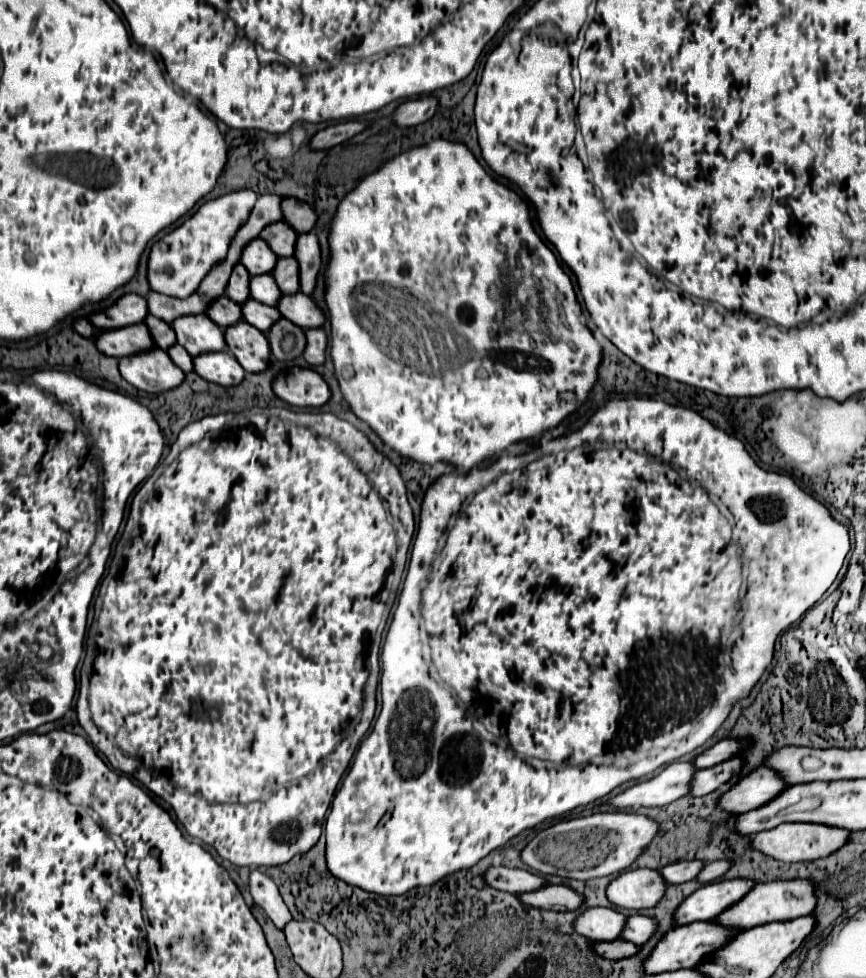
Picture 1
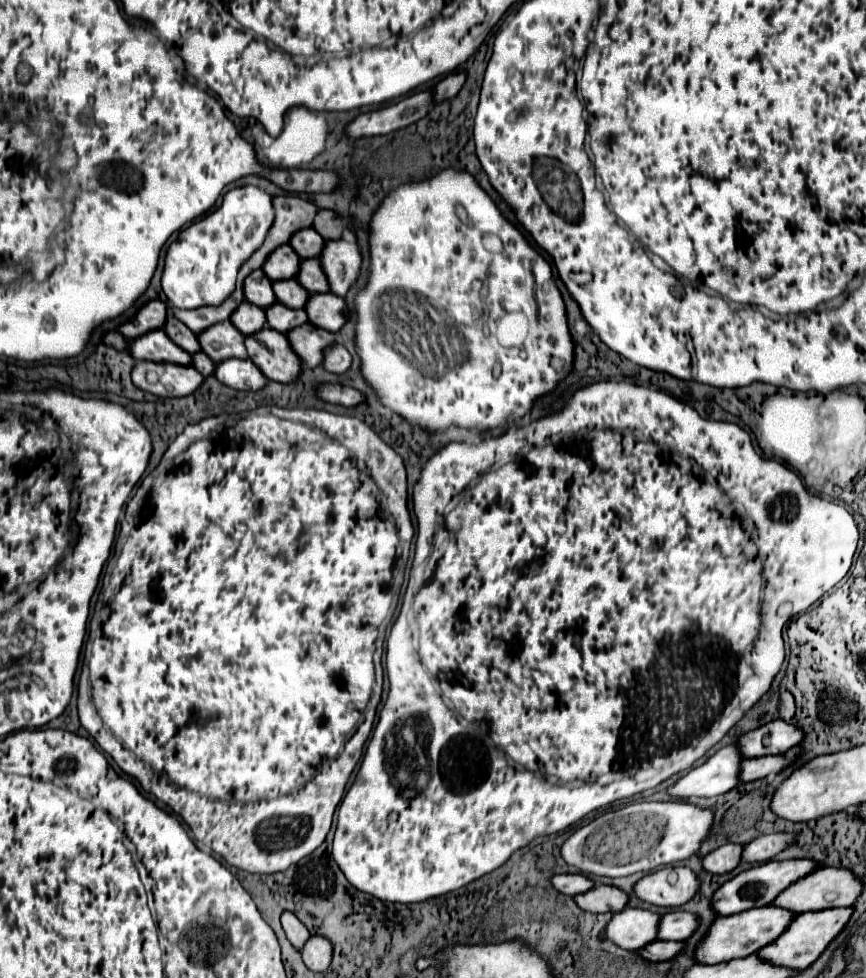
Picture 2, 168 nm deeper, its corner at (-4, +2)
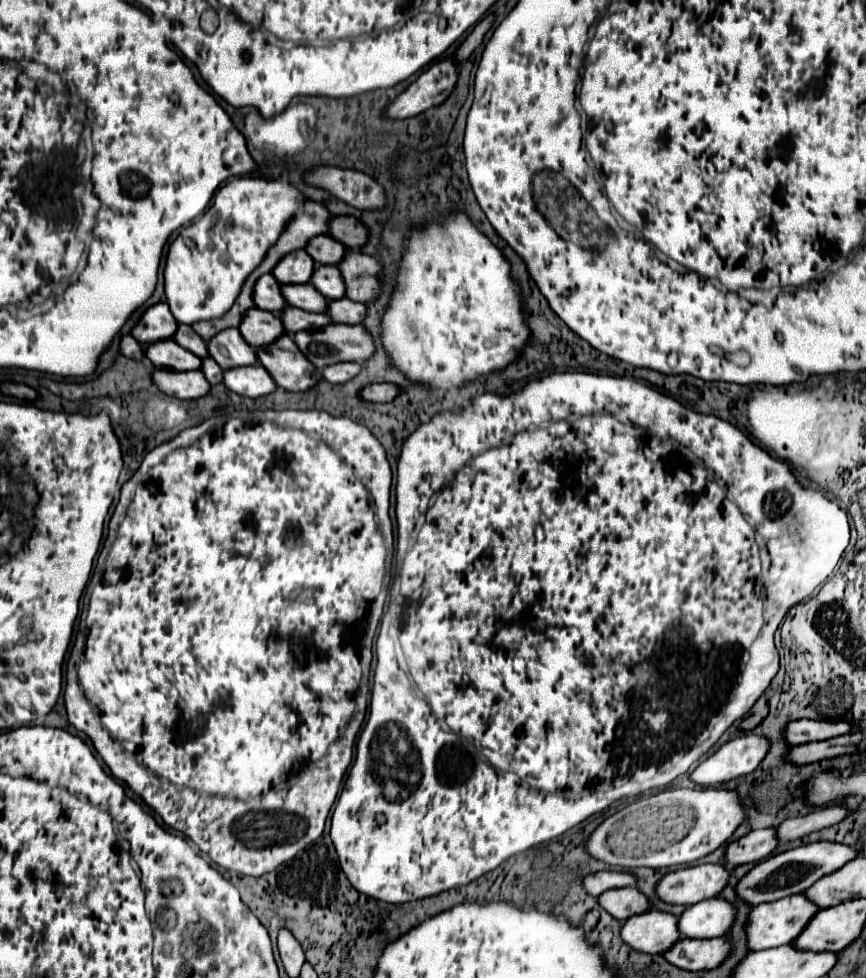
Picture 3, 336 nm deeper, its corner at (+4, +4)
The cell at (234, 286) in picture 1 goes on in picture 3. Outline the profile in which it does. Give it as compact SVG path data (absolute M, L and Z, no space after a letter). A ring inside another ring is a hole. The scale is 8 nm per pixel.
M264 274L256 282L256 288L254 288L254 302L256 302L256 306L260 310L280 314L280 310L284 310L284 306L288 306L280 288L282 288L282 284L272 274Z

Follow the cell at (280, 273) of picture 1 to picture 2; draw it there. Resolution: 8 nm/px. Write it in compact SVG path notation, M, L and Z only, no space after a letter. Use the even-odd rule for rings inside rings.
M308 258L300 262L300 272L296 274L296 280L308 292L328 292L328 280L316 258Z

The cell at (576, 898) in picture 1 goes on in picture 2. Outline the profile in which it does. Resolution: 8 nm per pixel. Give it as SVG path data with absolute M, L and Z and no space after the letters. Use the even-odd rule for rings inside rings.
M596 886L592 888L592 892L574 896L574 900L586 912L620 912L624 910L628 896L614 886Z

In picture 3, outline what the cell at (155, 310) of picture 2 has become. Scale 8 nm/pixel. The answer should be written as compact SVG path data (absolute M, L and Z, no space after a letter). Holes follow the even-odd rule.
M156 304L144 312L140 322L132 330L132 336L140 344L148 346L148 344L172 338L172 334L176 332L176 326L178 326L178 322L176 322L176 318L172 318L172 312L168 310L168 306Z

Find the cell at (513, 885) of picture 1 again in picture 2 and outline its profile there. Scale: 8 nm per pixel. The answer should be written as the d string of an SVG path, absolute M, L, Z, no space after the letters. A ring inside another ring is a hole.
M556 874L552 876L552 884L556 884L558 892L564 892L568 896L582 894L594 886L594 882L582 874Z

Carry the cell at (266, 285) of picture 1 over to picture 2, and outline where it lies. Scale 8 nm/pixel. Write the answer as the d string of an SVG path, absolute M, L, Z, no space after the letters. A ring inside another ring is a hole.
M276 280L272 282L272 290L276 292L276 300L288 308L304 308L310 292L300 288L296 280Z

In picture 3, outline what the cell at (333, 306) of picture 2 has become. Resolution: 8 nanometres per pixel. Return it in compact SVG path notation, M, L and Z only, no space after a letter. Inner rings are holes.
M348 298L330 300L326 314L332 318L332 322L362 324L362 320L366 318L366 304L360 304L360 302L348 300Z

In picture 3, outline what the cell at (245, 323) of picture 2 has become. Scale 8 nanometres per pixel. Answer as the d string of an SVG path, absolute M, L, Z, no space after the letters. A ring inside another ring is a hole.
M248 310L242 324L240 324L240 334L244 336L244 340L248 344L252 344L254 348L260 346L268 346L272 344L276 338L284 336L284 324L280 322L278 314L272 312L264 312L264 310Z

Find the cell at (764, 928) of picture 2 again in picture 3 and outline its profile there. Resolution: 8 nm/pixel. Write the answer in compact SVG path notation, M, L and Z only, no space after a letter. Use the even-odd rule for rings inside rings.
M794 894L786 896L774 902L760 904L752 910L746 932L748 932L748 946L750 950L766 950L766 948L776 948L782 944L790 944L792 940L798 938L798 934L806 928L806 924L816 916L820 908L806 898L806 894Z

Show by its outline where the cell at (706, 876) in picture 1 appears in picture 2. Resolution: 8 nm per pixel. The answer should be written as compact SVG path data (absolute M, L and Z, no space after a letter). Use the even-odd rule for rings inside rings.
M790 834L760 836L760 838L752 840L750 844L746 844L742 848L742 862L744 864L750 864L750 862L768 862L770 858L774 858L790 842L792 842Z

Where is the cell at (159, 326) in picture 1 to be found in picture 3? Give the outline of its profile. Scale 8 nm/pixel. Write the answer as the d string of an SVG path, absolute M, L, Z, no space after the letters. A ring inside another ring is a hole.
M180 324L178 330L176 330L176 334L174 334L174 340L176 340L182 348L190 350L192 354L196 354L198 358L206 358L206 356L208 356L206 342L204 342L204 340L202 340L194 330L192 330L192 326Z

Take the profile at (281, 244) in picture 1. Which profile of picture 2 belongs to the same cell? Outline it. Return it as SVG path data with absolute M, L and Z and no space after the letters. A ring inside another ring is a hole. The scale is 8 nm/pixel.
M304 228L292 234L292 240L288 242L300 258L316 258L324 246L324 238L314 228Z

